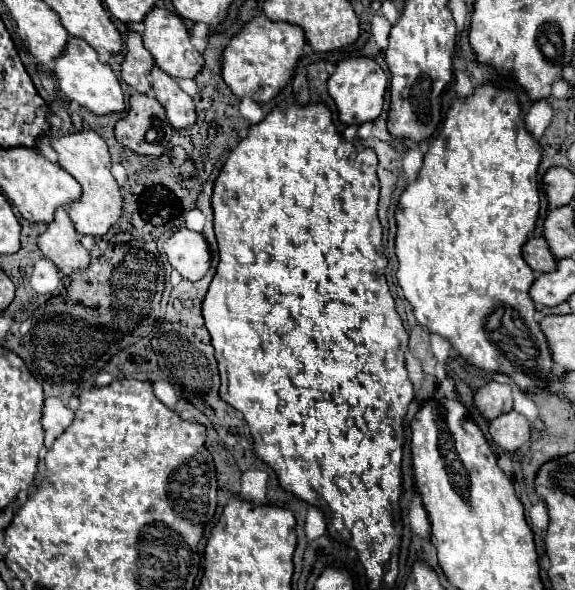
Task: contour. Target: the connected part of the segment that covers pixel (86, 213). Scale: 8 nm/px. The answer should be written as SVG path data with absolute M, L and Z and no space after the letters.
M83 130L77 134L67 134L53 140L53 148L59 154L59 164L81 184L81 202L73 202L69 208L69 216L79 234L89 236L105 236L107 230L119 220L123 208L123 196L119 192L119 184L111 174L111 154L101 136L91 130Z

